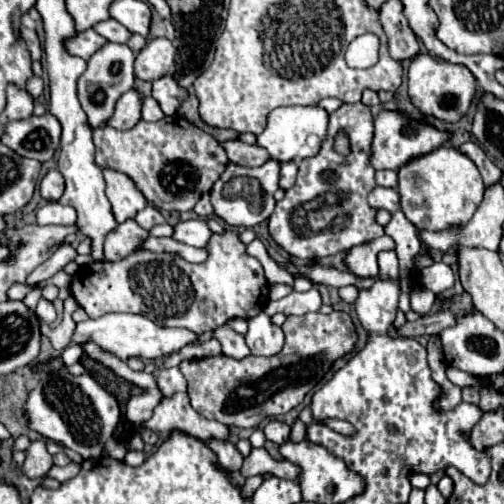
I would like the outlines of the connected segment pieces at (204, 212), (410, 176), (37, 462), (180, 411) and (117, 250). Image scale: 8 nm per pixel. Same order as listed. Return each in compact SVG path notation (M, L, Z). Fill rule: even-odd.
M204 194L204 196L198 200L198 204L194 206L194 212L196 212L198 216L202 216L202 218L208 218L208 216L214 214L212 204L210 204L210 196L208 196L208 194Z
M440 146L424 156L412 158L398 170L400 204L406 218L422 230L440 232L470 222L484 196L484 182L476 164L456 148Z
M44 440L33 441L27 450L26 459L21 467L28 478L42 478L46 470L54 466L52 454L46 448Z
M174 394L174 398L164 398L154 416L146 422L154 432L172 432L182 430L200 440L230 440L230 428L220 422L210 422L200 416L188 402L186 394Z
M126 220L118 224L114 234L106 236L104 242L104 256L108 262L118 262L130 256L140 248L140 244L148 238L148 230L140 228L136 220Z

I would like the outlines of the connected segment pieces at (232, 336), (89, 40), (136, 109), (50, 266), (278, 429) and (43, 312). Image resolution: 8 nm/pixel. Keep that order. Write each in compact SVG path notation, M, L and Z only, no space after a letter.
M220 326L214 330L214 336L220 340L222 344L222 352L230 358L236 358L236 360L242 360L246 356L250 356L250 348L246 346L244 342L244 336L234 332L230 326Z
M86 30L86 32L80 32L74 40L68 40L66 48L70 54L88 60L94 52L98 52L106 44L108 44L108 40L102 38L96 30Z
M128 90L116 102L114 116L108 120L108 124L118 130L130 130L138 124L140 118L142 118L142 94L138 90Z
M62 244L42 266L38 266L30 278L28 278L28 284L36 284L40 280L46 280L46 278L52 278L56 272L60 272L68 262L72 262L76 258L76 250L74 246L70 244Z
M270 420L266 426L264 426L264 434L270 442L276 442L276 444L282 444L288 440L290 436L290 426L284 424L284 422L278 422L278 420Z
M44 298L39 300L35 313L40 319L48 323L52 323L57 317L53 304Z

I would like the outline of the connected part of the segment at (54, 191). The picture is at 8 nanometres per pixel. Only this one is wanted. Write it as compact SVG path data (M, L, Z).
M56 168L42 178L40 194L44 200L60 200L60 196L64 194L64 178Z

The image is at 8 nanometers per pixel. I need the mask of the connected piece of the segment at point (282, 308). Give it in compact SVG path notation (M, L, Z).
M316 288L308 290L308 292L296 292L292 290L288 296L280 298L280 300L270 300L264 308L264 312L268 316L274 316L276 312L282 312L286 316L302 316L308 312L318 312L322 308L322 296Z

